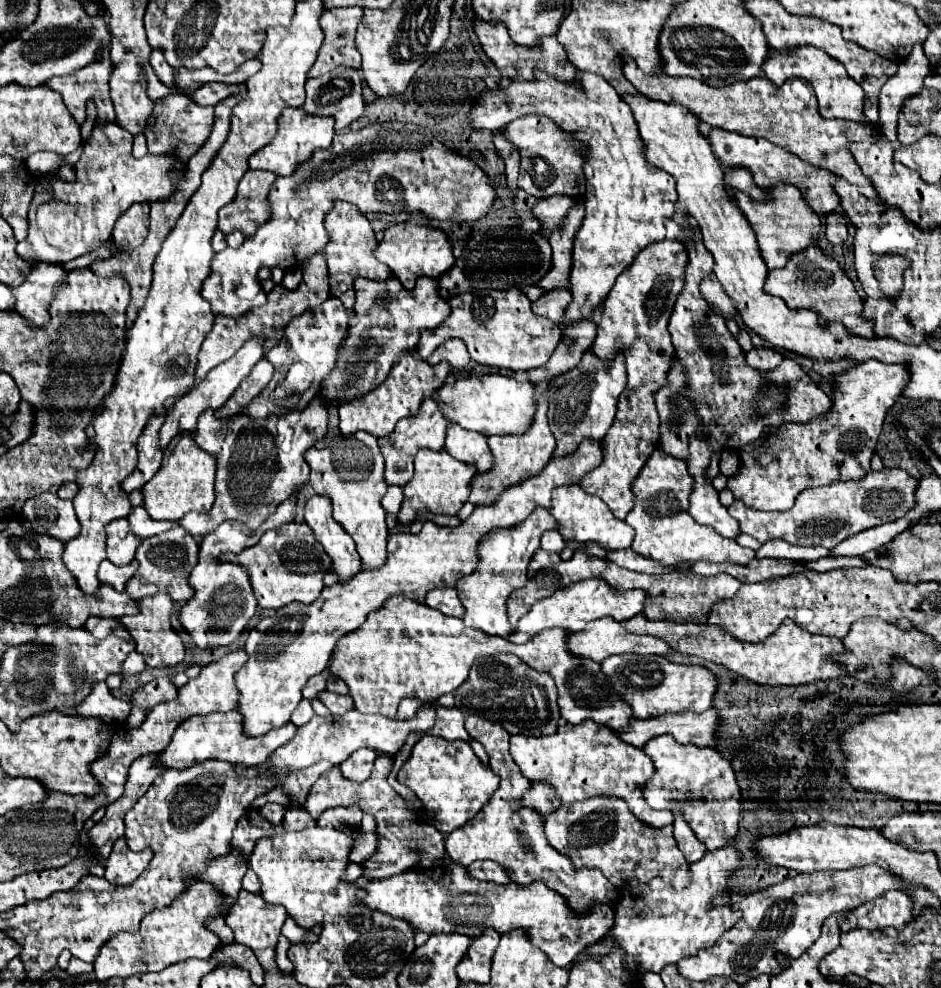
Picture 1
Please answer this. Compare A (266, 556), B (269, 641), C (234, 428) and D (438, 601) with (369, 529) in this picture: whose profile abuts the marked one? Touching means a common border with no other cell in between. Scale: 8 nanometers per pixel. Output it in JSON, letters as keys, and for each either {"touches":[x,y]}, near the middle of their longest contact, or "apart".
{"A":"apart","B":{"touches":[385,559]},"C":{"touches":[307,461]},"D":"apart"}

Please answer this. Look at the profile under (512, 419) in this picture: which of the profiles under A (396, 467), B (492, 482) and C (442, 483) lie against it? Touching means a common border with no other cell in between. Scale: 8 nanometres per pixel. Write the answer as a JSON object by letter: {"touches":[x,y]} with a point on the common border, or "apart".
{"A":{"touches":[442,411]},"B":{"touches":[531,423]},"C":"apart"}

